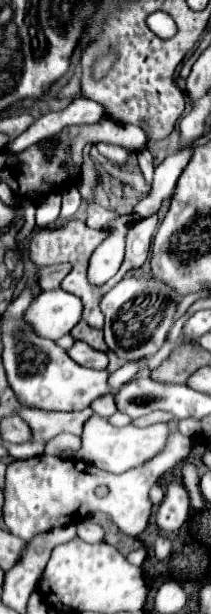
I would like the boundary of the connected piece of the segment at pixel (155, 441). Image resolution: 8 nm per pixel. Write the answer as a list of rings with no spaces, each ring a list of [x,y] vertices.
[[[94,414],[84,422],[84,428],[80,434],[82,446],[80,446],[80,450],[74,452],[74,458],[84,460],[90,466],[120,474],[120,472],[126,472],[128,468],[136,468],[136,466],[144,464],[154,454],[158,454],[164,448],[166,438],[168,438],[168,426],[166,424],[154,424],[148,428],[136,428],[136,426],[128,424],[128,426],[116,428],[106,418],[100,418]]]

